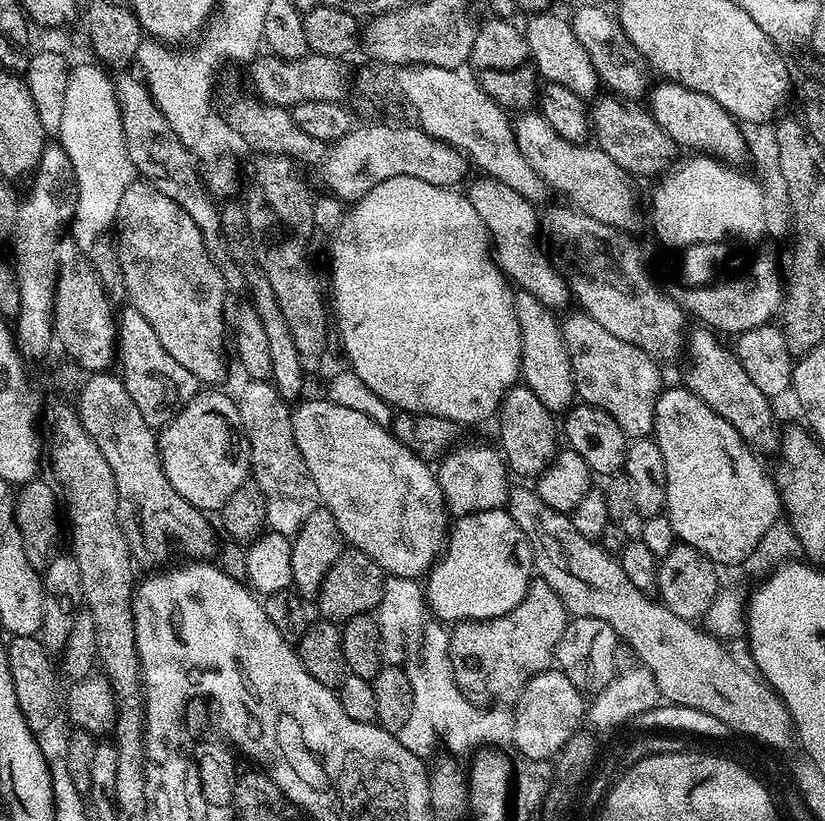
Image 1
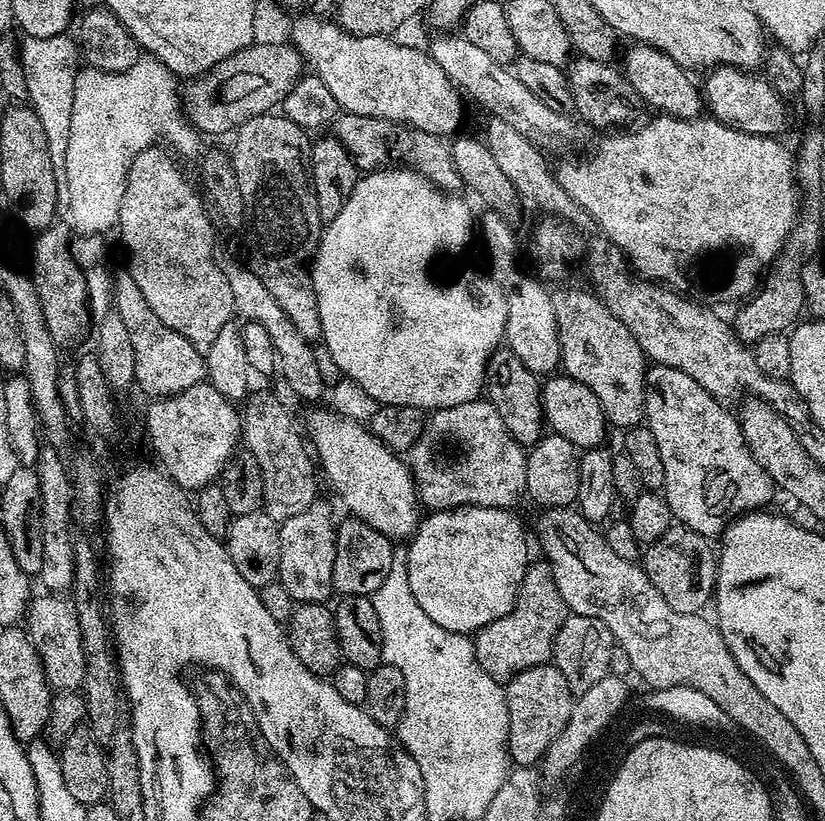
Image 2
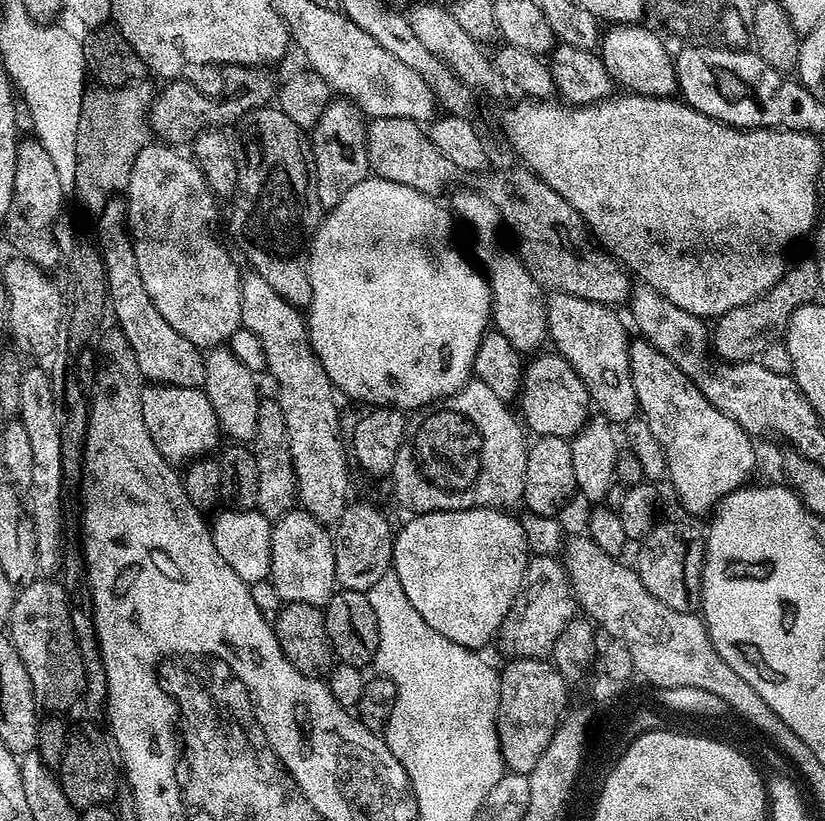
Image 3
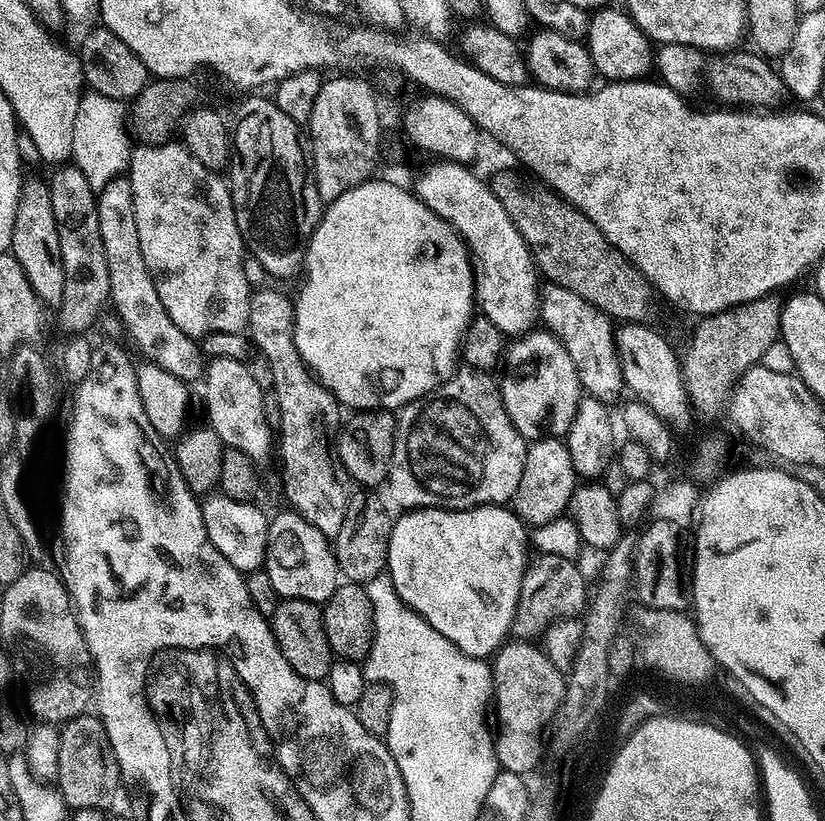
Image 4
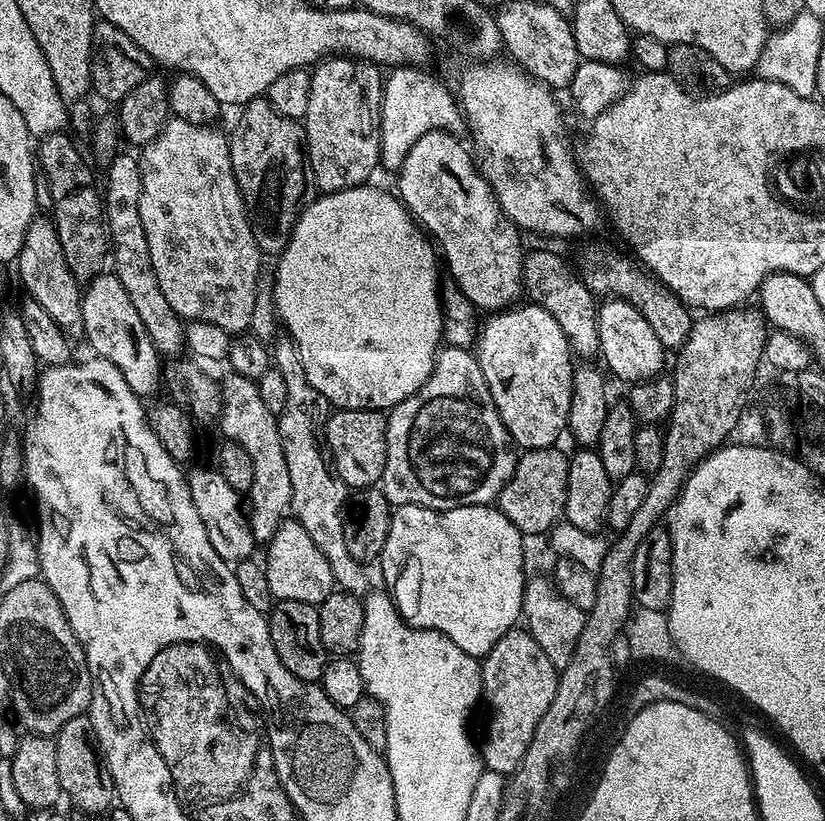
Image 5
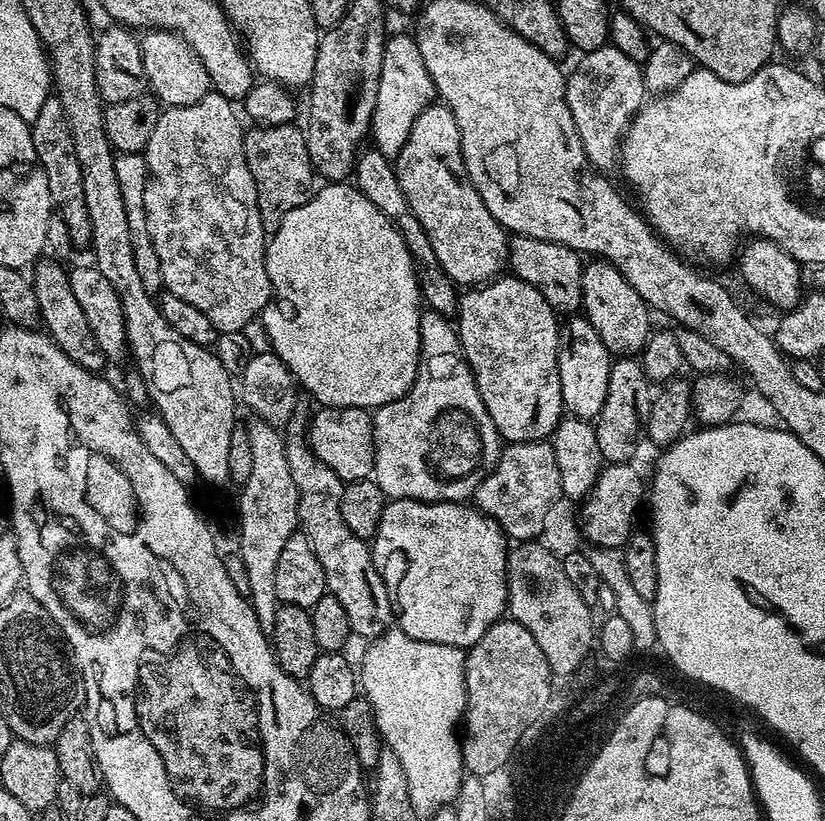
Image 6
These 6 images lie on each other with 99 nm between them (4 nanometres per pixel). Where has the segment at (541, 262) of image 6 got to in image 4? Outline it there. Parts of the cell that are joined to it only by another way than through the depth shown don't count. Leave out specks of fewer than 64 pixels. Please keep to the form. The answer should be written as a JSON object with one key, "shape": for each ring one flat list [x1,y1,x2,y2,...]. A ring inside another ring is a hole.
{"shape":[[545,283,540,288,540,315,543,327,558,337,562,346,566,346,566,354,570,354,570,362,574,362,574,370,578,370,580,387,585,393,605,402,612,402,624,388,622,366,616,353,616,339,613,321,598,306,586,302,586,298,578,298,574,290,566,290,557,284]]}

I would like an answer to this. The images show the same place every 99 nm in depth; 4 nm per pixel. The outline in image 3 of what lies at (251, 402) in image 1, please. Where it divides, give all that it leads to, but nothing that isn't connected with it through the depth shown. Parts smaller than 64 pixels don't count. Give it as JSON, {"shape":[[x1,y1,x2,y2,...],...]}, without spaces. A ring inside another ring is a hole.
{"shape":[[261,399,257,406,257,428,250,441,254,458,258,462,258,502,255,509,268,521,275,522,297,507,296,475,290,458,290,442,286,434,286,418,279,399]]}

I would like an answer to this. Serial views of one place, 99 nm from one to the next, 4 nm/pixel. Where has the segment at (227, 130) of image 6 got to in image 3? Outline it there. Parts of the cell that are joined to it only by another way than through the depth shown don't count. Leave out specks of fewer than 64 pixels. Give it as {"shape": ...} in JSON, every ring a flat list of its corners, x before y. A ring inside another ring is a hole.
{"shape":[[149,142,145,148,138,150,138,154,132,163,126,189,128,231,132,238,134,258,138,258,138,274,142,274,142,286,146,286,146,294,150,294,154,306,158,306,158,314,162,314,162,318,166,318,166,322,170,322,170,326,174,326,174,330,178,330,178,334,182,334,182,338,194,342,196,348,211,350,217,345,223,345,225,342,231,341,235,332,242,327,240,322,242,318,242,294,240,293,242,272,236,269,231,254,216,241,216,236,212,233,212,215,216,212,218,200,210,190,210,186,205,182,199,164,196,163,195,159,189,158,187,155,184,157,182,153,175,152,175,150,175,147,164,142]]}

